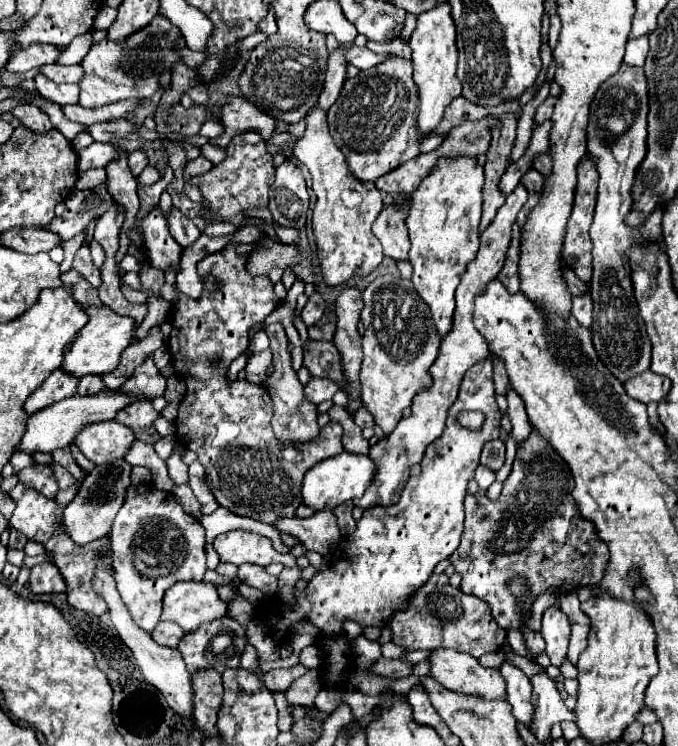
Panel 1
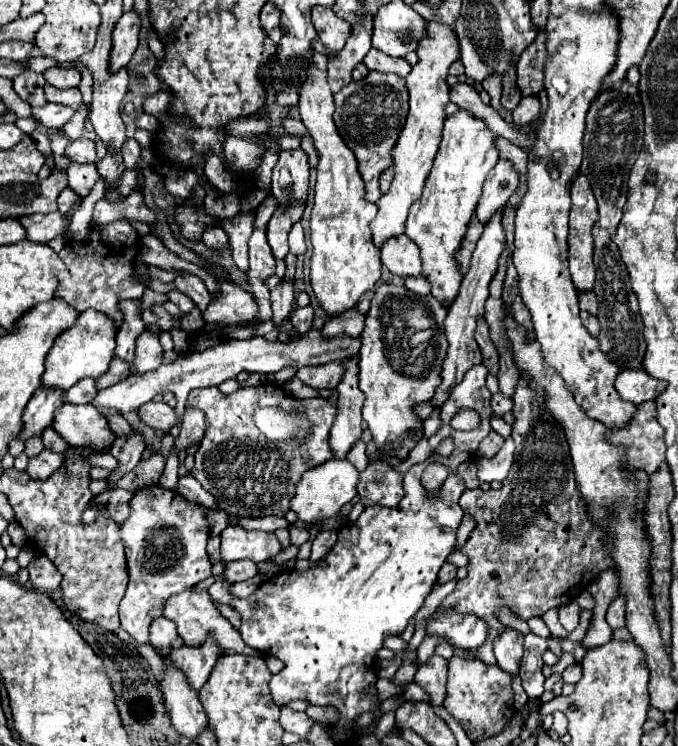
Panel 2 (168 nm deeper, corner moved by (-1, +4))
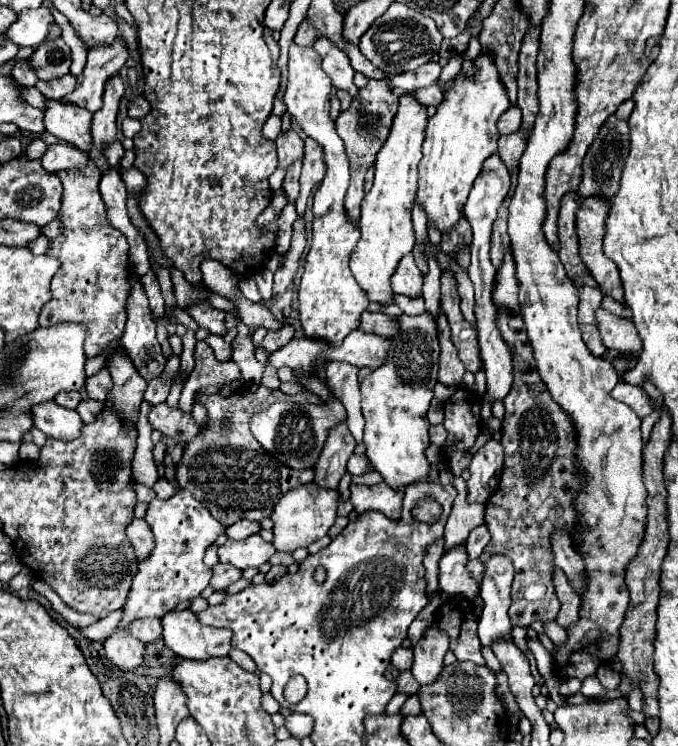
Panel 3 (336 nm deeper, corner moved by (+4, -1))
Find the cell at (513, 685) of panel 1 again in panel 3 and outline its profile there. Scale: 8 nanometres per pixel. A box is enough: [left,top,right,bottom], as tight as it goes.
[477,555,513,645]

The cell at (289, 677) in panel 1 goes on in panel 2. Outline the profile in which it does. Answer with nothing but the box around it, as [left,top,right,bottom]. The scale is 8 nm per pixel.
[232,364,494,730]

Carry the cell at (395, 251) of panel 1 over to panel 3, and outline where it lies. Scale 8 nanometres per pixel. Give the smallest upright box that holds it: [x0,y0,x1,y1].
[391,253,423,299]

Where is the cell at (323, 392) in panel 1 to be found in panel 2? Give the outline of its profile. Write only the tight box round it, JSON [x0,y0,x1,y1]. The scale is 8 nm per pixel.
[298,362,344,390]

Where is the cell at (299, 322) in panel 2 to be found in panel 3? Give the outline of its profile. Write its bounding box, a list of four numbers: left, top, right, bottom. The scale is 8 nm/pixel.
[253,325,293,355]

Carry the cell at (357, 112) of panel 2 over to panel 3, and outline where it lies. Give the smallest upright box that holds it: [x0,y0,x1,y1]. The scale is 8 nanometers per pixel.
[335,79,399,223]

